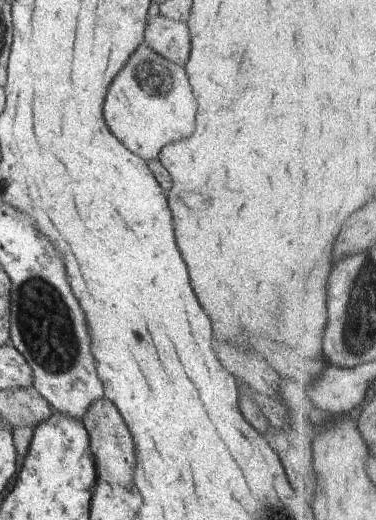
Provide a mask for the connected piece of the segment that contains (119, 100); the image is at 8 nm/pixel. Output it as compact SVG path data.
M142 42L122 72L108 88L104 102L104 118L112 134L134 154L144 160L158 160L158 152L172 142L192 136L196 120L196 100L192 96L184 67L154 52Z

